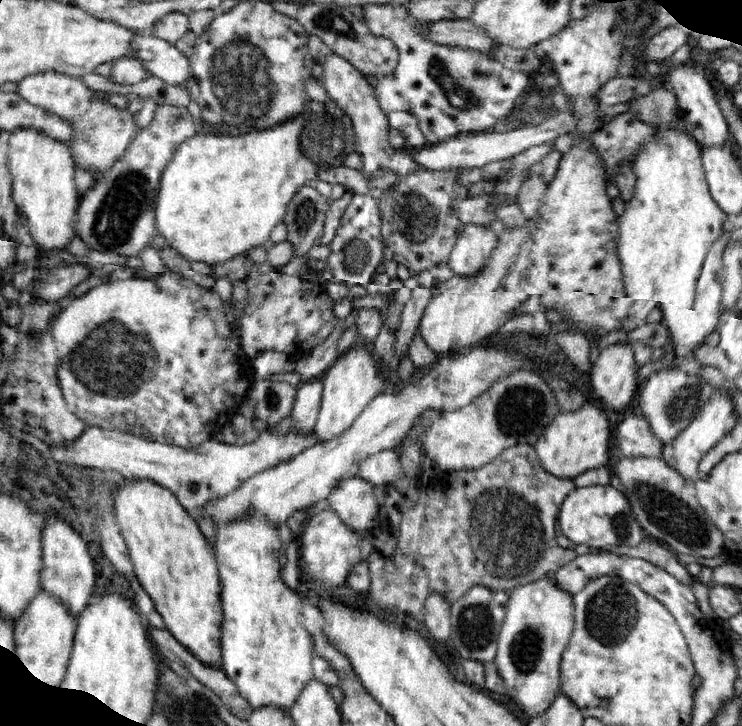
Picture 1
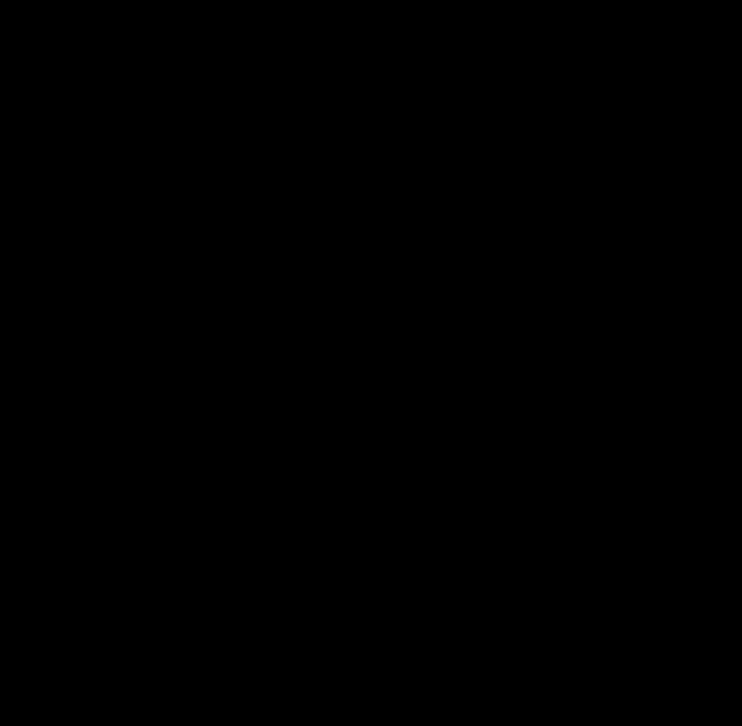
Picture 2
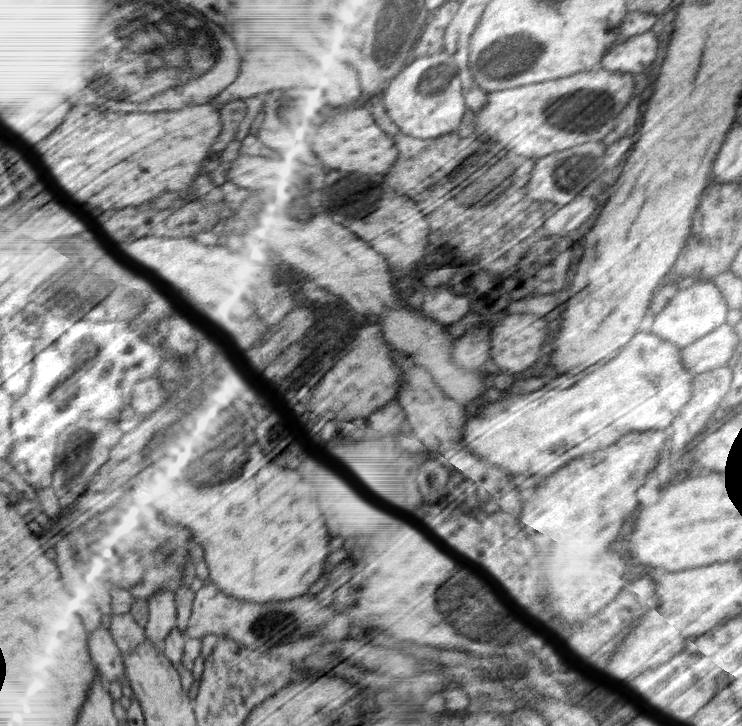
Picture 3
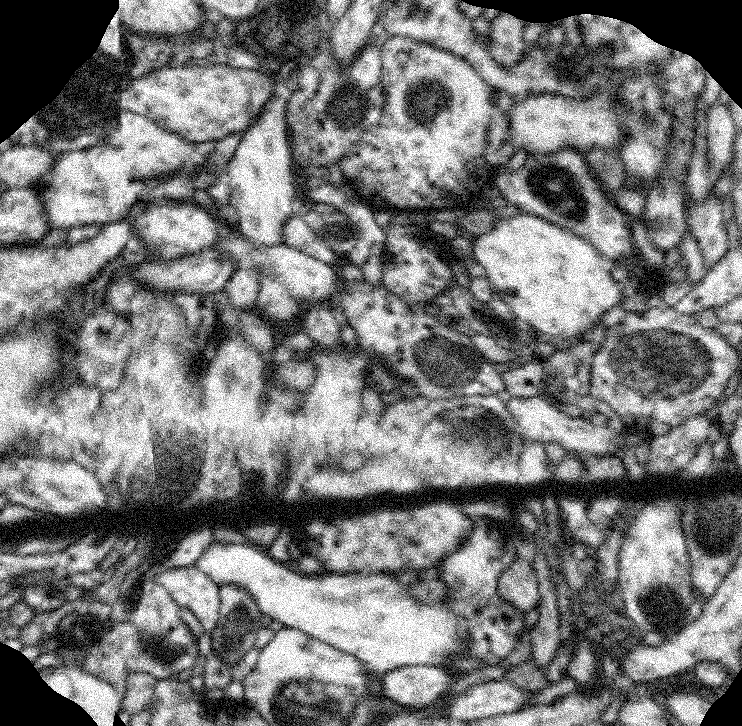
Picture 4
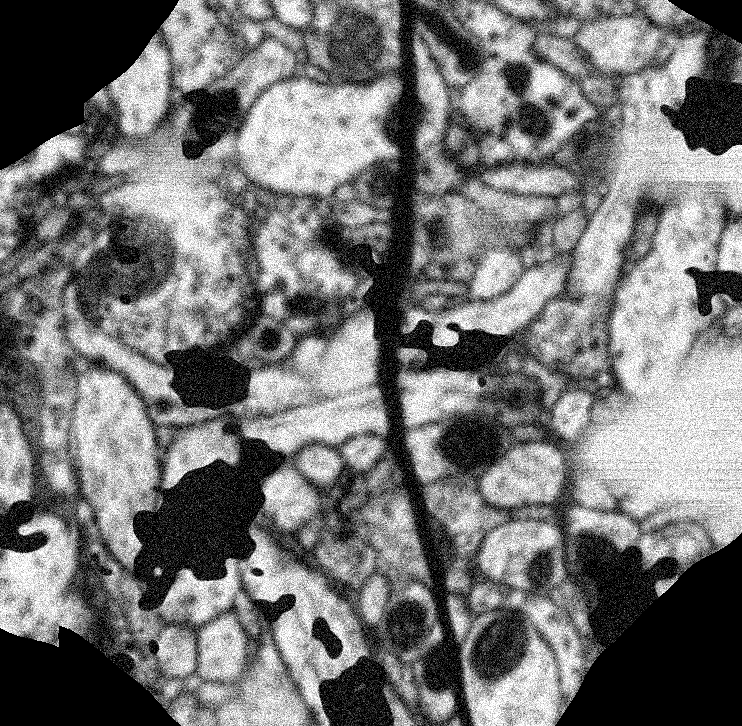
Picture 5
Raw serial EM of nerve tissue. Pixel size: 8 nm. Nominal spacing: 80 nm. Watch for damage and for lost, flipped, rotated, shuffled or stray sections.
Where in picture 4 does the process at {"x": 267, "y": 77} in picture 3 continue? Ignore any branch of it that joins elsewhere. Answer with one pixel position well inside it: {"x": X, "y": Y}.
{"x": 187, "y": 585}

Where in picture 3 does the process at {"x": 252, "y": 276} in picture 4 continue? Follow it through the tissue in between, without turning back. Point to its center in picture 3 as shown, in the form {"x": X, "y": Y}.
{"x": 441, "y": 305}

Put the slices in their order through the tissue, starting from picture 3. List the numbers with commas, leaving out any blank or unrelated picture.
3, 5, 1, 4

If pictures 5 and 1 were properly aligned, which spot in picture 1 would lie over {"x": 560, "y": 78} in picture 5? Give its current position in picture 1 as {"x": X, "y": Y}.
{"x": 479, "y": 55}

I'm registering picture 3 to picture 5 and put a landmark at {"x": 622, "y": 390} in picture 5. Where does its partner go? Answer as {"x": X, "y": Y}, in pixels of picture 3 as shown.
{"x": 220, "y": 145}

